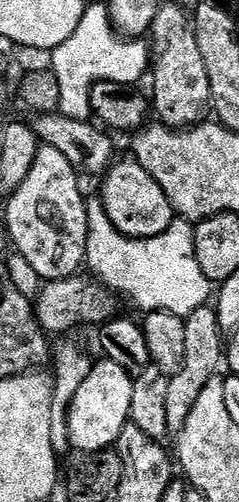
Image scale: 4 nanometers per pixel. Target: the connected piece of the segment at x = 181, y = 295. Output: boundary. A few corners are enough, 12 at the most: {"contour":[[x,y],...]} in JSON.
{"contour":[[88,200],[85,265],[147,313],[212,300],[195,225],[139,241]]}

